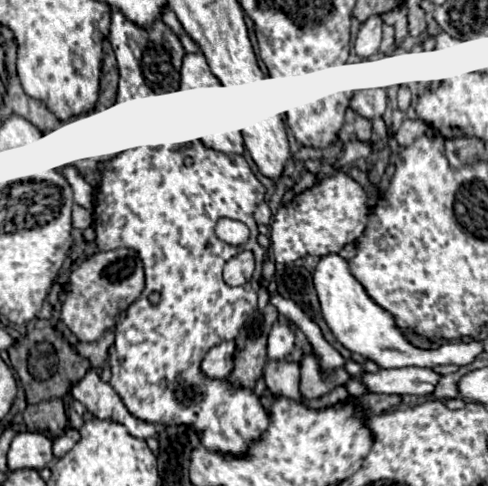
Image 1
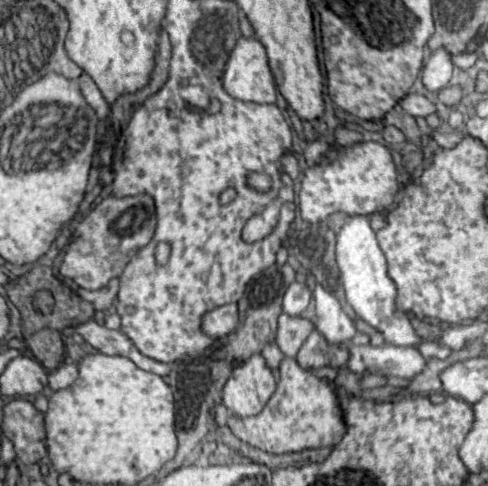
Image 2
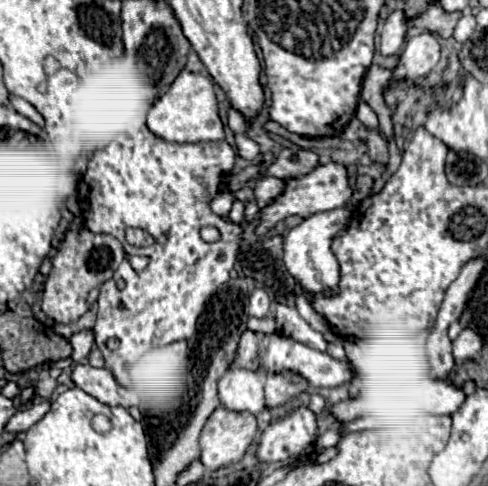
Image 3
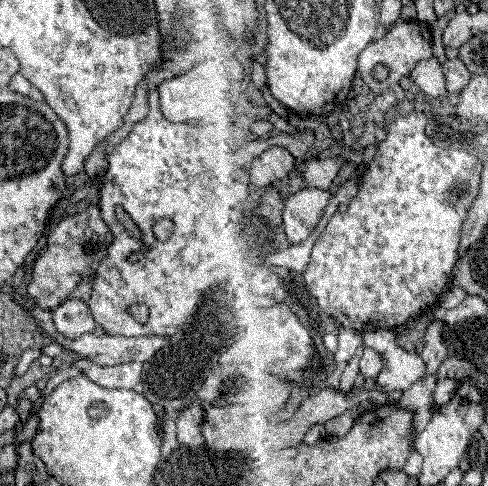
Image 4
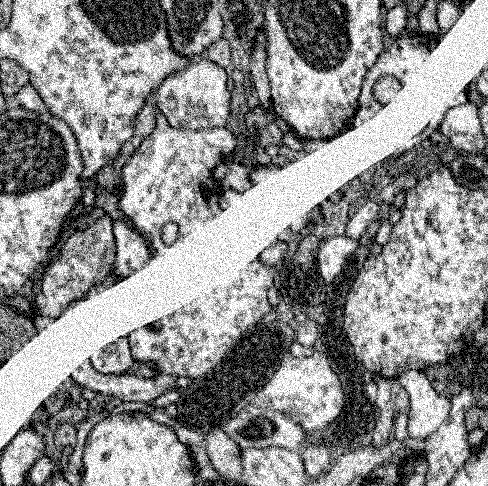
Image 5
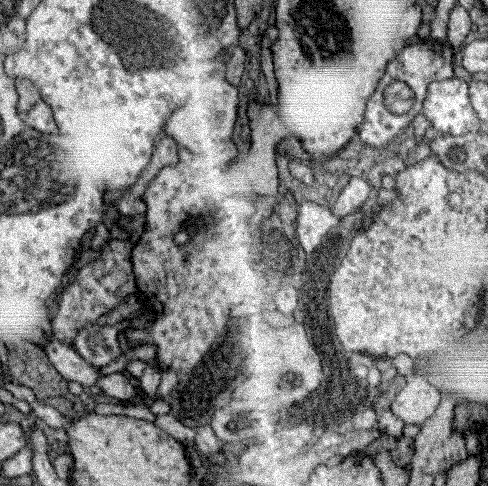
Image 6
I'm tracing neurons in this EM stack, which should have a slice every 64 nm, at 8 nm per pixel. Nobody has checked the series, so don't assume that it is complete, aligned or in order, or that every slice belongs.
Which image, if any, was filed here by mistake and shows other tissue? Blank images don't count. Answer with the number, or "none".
none

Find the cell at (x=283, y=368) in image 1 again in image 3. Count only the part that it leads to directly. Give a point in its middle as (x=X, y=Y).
(x=264, y=325)

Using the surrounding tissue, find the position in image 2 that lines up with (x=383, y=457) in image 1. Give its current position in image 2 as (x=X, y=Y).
(x=361, y=443)

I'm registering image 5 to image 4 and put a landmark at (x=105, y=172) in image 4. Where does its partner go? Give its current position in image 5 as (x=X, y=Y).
(x=114, y=183)

